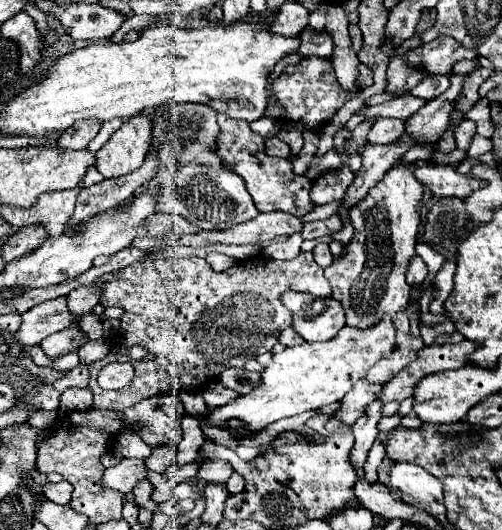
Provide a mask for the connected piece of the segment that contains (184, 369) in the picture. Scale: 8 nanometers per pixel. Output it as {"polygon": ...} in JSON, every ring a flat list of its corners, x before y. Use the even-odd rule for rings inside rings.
{"polygon":[[300,252,294,260,272,260,266,256,256,256,252,260,236,262,228,270,216,272,204,258,184,258,174,262,150,262,148,258,136,262,134,266,126,266,122,272,112,272,104,282,104,294,100,304,104,306,120,306,124,308,124,316,120,318,120,336,126,346,140,344,148,350,142,360,131,360,126,356,112,356,108,354,104,360,90,364,90,390,94,394,94,408,110,408,110,410,126,410,138,404,144,398,176,392,178,388,198,390,202,386,190,386,192,382,206,382,210,376,218,376,222,370,210,370,212,366,220,368,242,368,248,360,270,352,278,342,278,334,292,326,292,312,284,308,282,294,286,290,292,292,310,292,318,298,328,298,332,294,330,284,322,276,322,268,314,262,312,252],[110,362,130,362,134,366,134,380,130,386,122,390,102,390,98,386,98,372,104,364]]}

